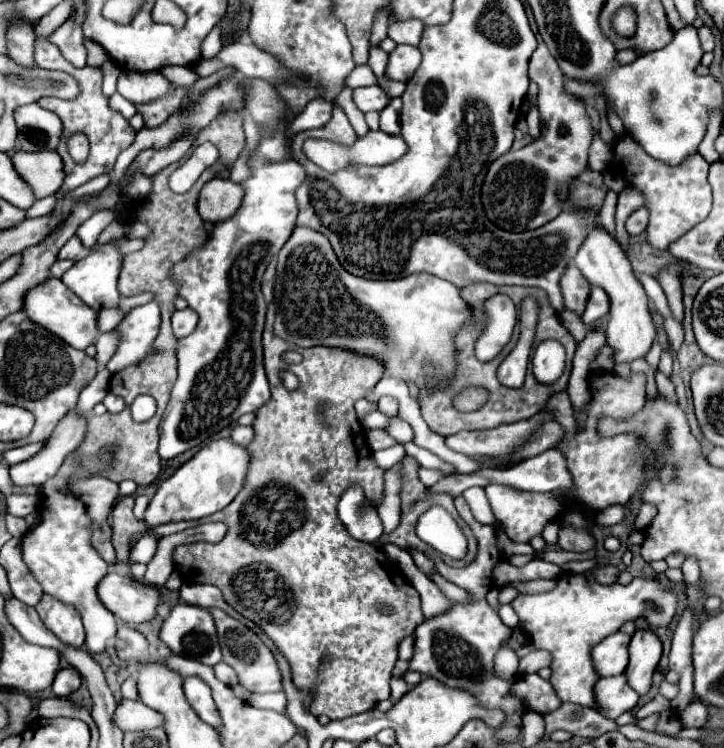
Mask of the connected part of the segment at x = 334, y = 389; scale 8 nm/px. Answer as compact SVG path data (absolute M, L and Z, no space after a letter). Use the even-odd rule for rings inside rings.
M272 302L267 306L262 334L265 372L271 384L271 400L257 410L253 420L255 438L247 446L251 462L245 484L227 508L207 518L207 522L225 522L229 526L229 532L219 544L177 546L173 561L176 569L187 581L190 581L192 568L191 581L217 586L229 606L233 606L241 616L253 620L275 642L275 646L291 666L295 688L313 694L313 702L309 706L309 712L313 716L325 714L329 716L329 720L341 720L367 712L375 708L379 700L389 698L389 680L393 664L397 660L397 648L403 638L411 636L415 628L425 622L423 612L419 608L417 590L407 586L403 578L393 578L393 572L383 566L381 544L397 544L403 550L413 548L419 552L429 552L429 546L421 544L415 534L417 516L421 516L421 512L425 512L425 508L431 508L433 504L443 506L459 524L461 516L453 508L453 498L449 494L429 494L429 488L425 488L417 476L421 466L415 458L405 456L401 460L399 526L391 534L383 534L377 544L367 544L349 536L337 516L337 504L343 492L349 486L361 486L365 496L375 504L381 504L385 500L385 470L375 466L371 450L365 444L365 432L357 430L357 416L353 408L353 404L359 398L365 398L365 394L371 392L375 384L383 378L385 364L375 356L359 354L347 348L299 348L273 332L276 315L277 306ZM285 350L297 350L303 356L303 362L285 368L285 362L281 360L281 354ZM283 370L289 370L299 378L297 390L287 390L283 386L279 376ZM255 494L257 502L249 502ZM259 566L275 574L259 574Z

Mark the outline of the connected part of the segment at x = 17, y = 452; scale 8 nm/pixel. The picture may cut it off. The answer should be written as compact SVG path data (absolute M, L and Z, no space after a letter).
M45 440L45 442L37 442L37 444L27 444L27 446L21 446L21 448L13 448L13 450L5 452L3 460L5 460L9 466L19 464L19 462L25 462L25 460L33 458L37 452L41 452L41 448L43 448L45 444L47 444L47 440Z

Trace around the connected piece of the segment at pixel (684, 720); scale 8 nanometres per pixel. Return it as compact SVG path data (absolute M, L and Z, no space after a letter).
M691 702L687 710L679 716L683 728L693 728L693 726L705 726L707 724L707 708L701 702Z

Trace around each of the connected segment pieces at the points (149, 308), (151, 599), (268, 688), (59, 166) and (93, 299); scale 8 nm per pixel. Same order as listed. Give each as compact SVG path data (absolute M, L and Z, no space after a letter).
M157 302L133 308L115 330L119 336L119 346L113 358L107 362L107 370L115 374L117 370L137 364L143 360L143 356L153 352L153 342L159 334L159 326L161 318Z
M111 572L97 584L97 596L103 606L119 620L141 624L155 616L159 592L149 584L133 582L129 576Z
M211 608L211 616L217 626L217 636L223 652L223 662L227 662L239 678L239 684L245 686L249 692L279 692L281 690L281 674L277 668L277 662L271 654L271 650L259 640L259 636L253 630L247 630L239 620L227 616L219 608Z
M17 150L13 156L13 168L17 174L31 186L37 200L53 196L61 188L65 172L63 162L55 150L41 152L23 152Z
M115 242L103 244L97 250L93 250L87 258L79 260L73 264L71 270L67 270L61 278L61 282L65 282L65 286L75 292L89 308L93 308L95 312L103 310L103 308L115 308L119 302L119 292L117 292L117 276L121 270L121 252L113 246Z

